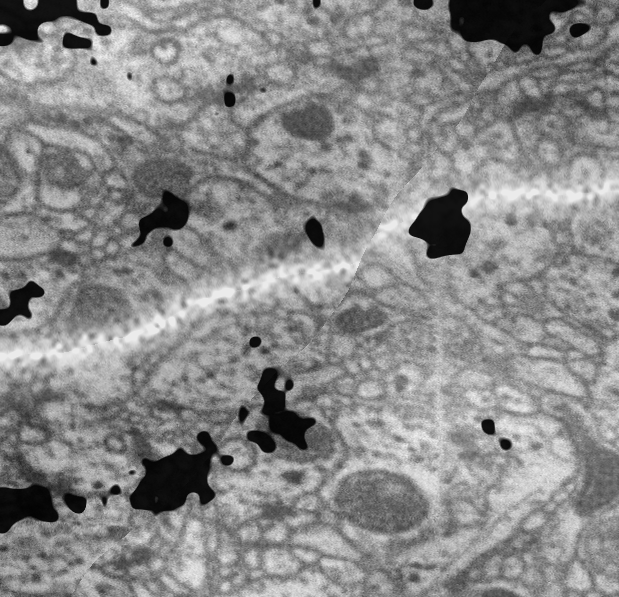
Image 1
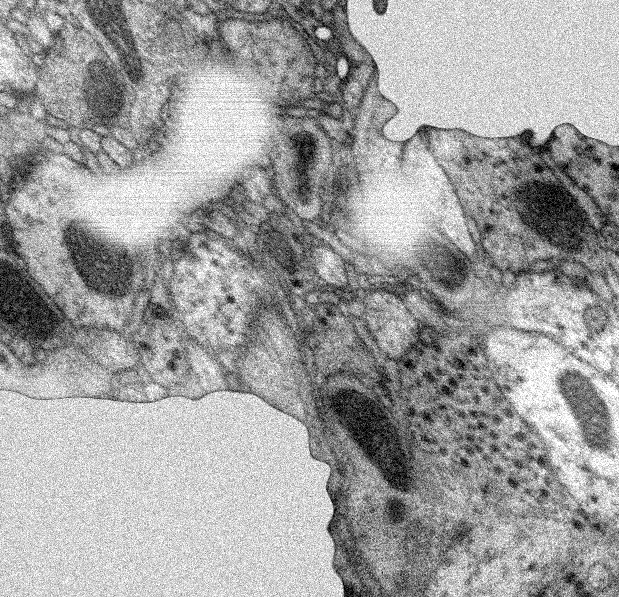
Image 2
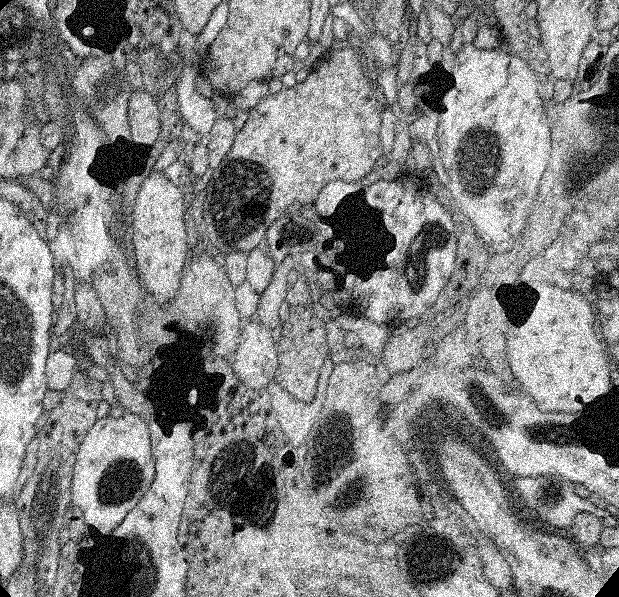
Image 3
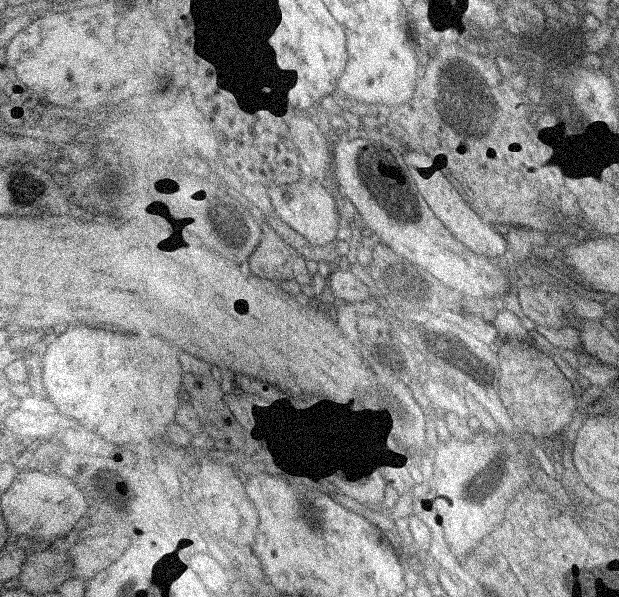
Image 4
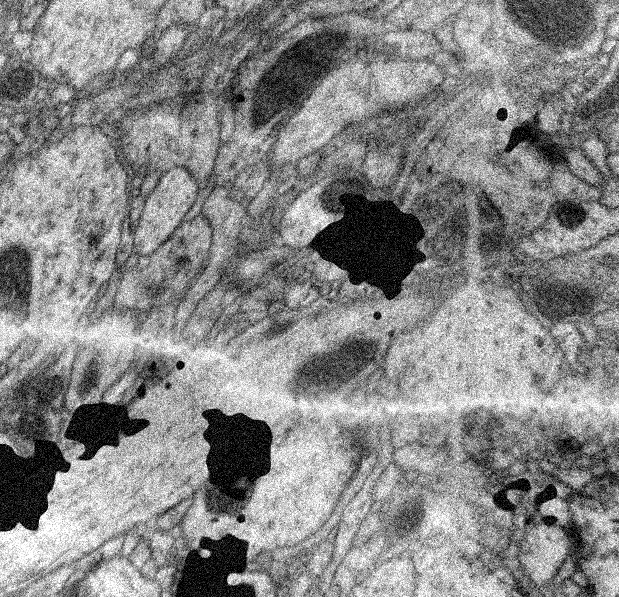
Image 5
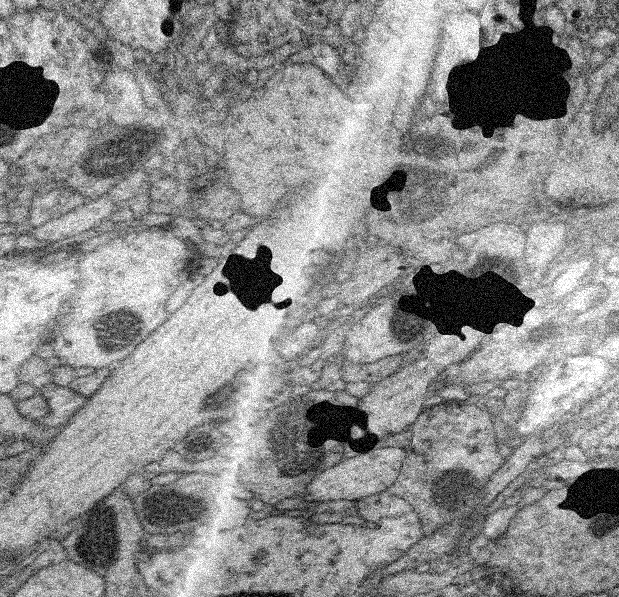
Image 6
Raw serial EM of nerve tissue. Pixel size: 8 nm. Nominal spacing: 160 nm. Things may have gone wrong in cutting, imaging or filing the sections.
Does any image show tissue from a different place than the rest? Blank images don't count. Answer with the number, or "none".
1

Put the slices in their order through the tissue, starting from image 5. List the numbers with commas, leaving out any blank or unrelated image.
5, 6, 4, 2, 3

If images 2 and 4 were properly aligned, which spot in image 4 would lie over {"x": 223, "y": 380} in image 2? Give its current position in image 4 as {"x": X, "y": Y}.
{"x": 209, "y": 361}

